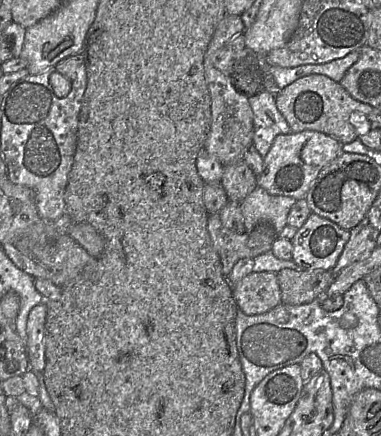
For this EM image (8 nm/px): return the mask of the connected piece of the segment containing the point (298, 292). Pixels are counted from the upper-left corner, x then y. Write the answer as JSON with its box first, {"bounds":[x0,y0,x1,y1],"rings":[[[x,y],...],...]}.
{"bounds":[276,268,335,305],"rings":[[[285,268],[276,274],[281,301],[288,305],[302,305],[326,298],[325,293],[335,279],[331,270],[299,271]]]}

